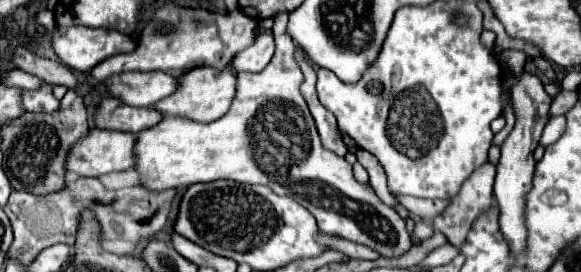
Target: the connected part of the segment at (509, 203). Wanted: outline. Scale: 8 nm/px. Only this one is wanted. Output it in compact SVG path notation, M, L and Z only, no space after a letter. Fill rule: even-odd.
M521 71L517 75L517 83L511 87L511 107L515 113L515 127L507 135L507 139L501 145L501 159L497 165L497 177L495 177L495 199L497 205L501 207L501 217L499 225L503 235L509 239L513 251L525 249L525 193L531 189L531 179L535 171L535 159L533 151L539 145L543 127L549 119L549 107L551 107L551 97L545 93L543 83L539 77L535 77L529 71Z

